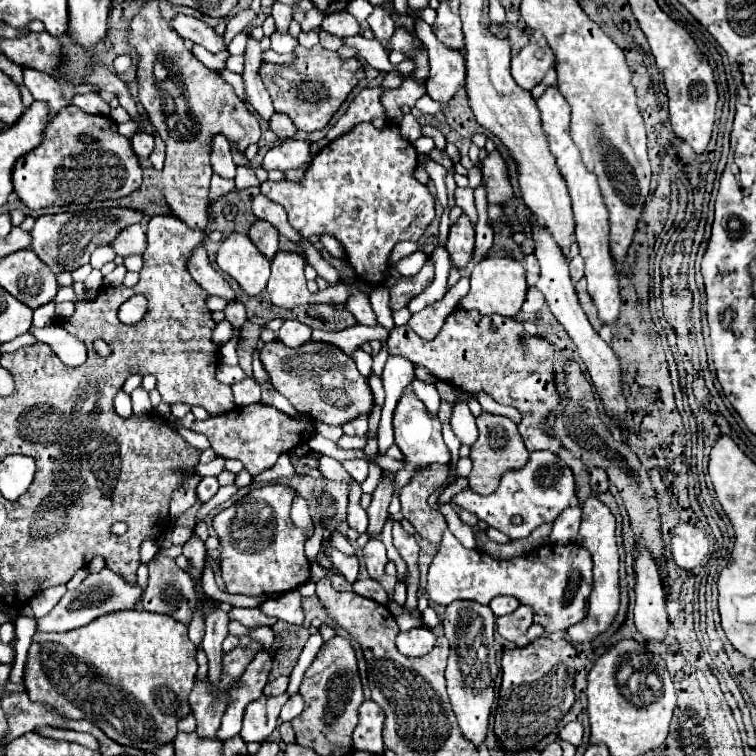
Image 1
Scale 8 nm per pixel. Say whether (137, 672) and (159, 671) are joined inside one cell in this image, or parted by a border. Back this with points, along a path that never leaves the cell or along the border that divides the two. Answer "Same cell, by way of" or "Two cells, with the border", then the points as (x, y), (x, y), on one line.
Same cell, by way of (148, 668)

